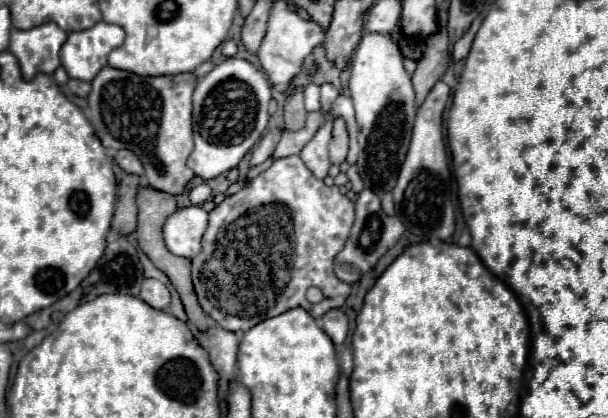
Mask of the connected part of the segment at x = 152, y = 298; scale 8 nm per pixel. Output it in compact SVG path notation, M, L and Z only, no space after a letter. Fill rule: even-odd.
M143 279L143 287L141 287L139 297L145 303L149 303L153 309L159 309L159 311L165 311L171 305L169 289L157 279Z

